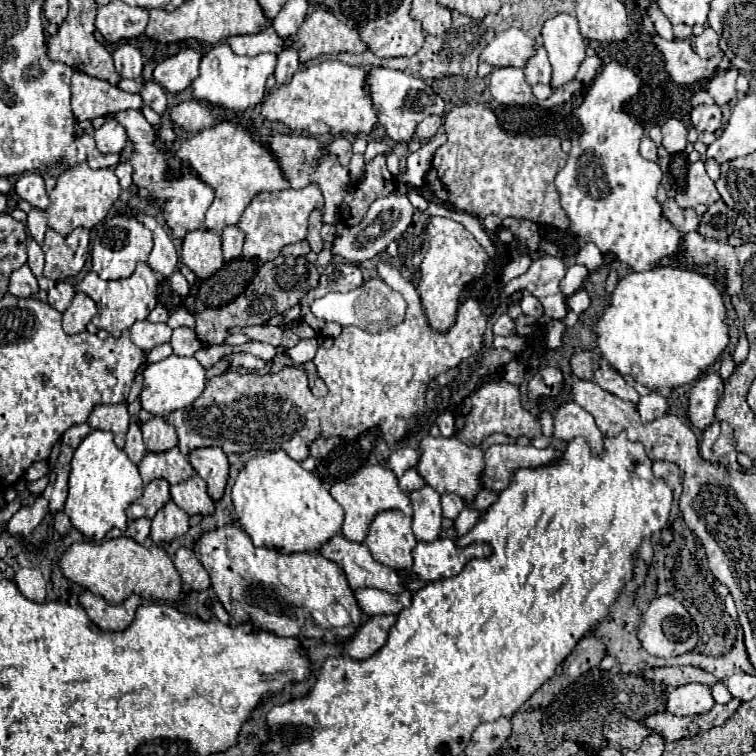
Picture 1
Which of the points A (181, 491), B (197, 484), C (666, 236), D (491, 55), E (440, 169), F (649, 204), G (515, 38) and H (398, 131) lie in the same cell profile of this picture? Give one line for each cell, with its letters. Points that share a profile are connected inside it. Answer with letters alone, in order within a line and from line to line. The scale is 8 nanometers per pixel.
A B
C F
D G
E
H

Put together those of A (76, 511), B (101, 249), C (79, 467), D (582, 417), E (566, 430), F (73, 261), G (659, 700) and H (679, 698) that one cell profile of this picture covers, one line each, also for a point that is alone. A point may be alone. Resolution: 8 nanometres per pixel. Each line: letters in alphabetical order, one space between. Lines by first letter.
A C
B
D E
F
G
H

